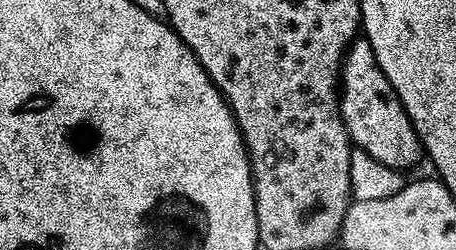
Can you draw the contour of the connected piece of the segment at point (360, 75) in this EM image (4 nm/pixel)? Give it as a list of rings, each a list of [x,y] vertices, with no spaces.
[[[354,40],[345,53],[339,81],[339,107],[350,141],[366,151],[376,162],[408,170],[417,159],[422,159],[423,149],[417,131],[409,121],[409,115],[401,105],[391,82],[387,82],[387,74],[383,74],[369,40]]]

